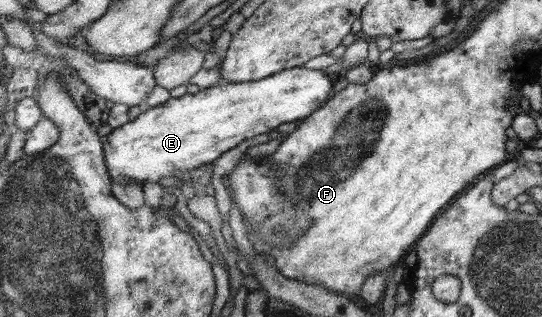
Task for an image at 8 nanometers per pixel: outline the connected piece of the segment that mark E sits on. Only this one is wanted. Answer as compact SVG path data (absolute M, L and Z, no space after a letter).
M295 67L261 80L223 82L219 86L202 89L196 95L186 93L181 98L171 98L155 108L143 108L138 118L129 120L103 139L105 165L108 166L109 176L117 184L125 185L131 181L143 185L148 182L158 183L165 177L178 177L185 174L185 171L194 171L207 163L213 164L223 152L237 147L243 141L277 130L281 124L297 123L298 120L309 117L321 108L322 102L329 101L329 91L336 79L323 70Z

